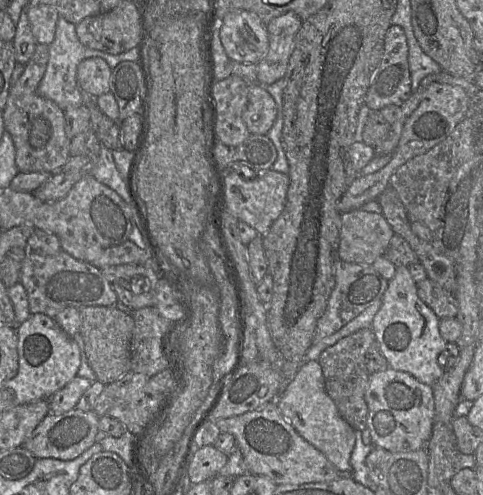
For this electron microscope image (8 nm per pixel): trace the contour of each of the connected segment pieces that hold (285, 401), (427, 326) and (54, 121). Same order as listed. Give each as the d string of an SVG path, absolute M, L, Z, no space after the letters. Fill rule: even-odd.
M310 360L302 365L295 377L283 387L276 403L283 417L301 437L322 452L341 475L351 476L353 468L350 458L356 443L355 429L340 415L327 394L318 361Z
M398 266L394 277L389 280L381 308L374 317L371 329L389 367L408 372L418 381L432 387L445 372L445 367L438 363L438 357L446 350L447 345L440 335L440 320L419 298L417 284L411 276L409 267Z
M37 44L35 52L25 64L18 81L11 86L3 109L4 127L10 133L15 146L15 163L20 172L61 172L70 157L70 143L65 131L63 110L53 101L41 97L37 88L49 61L49 48Z

